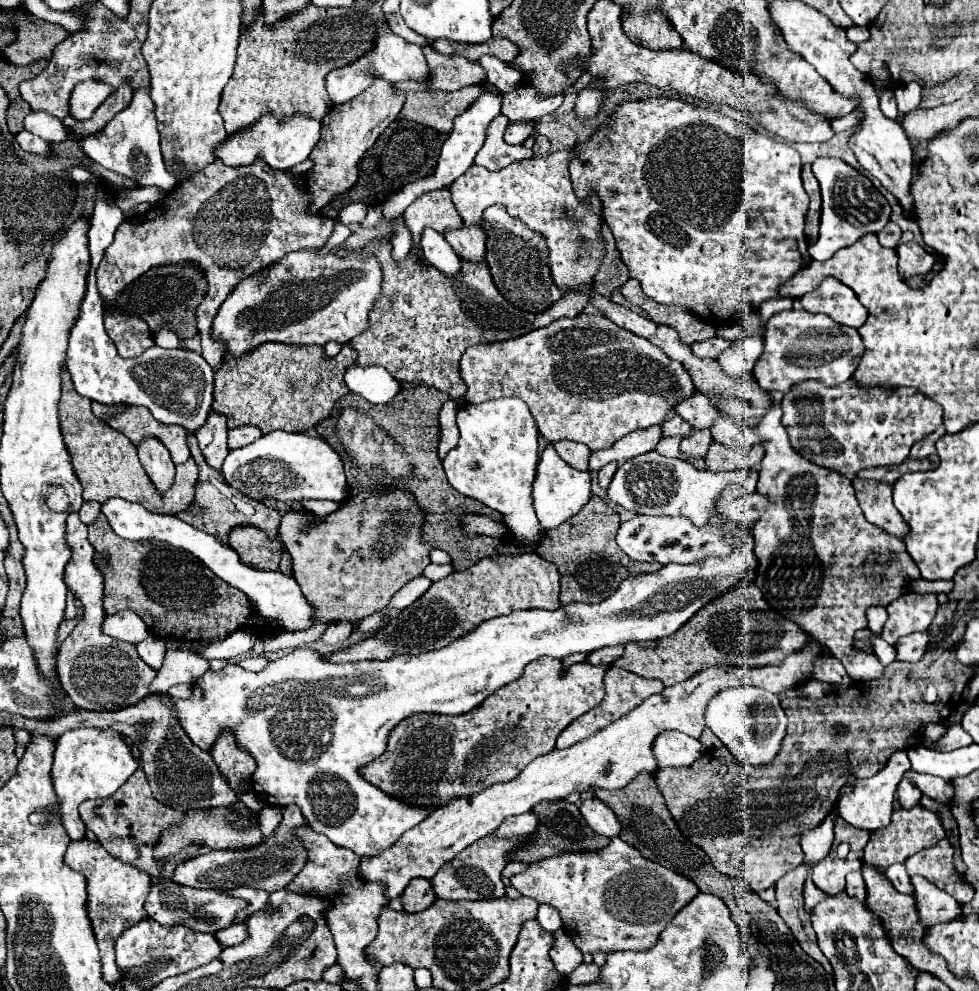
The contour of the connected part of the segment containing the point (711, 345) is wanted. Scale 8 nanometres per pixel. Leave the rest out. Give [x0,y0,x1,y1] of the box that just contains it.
[693,337,731,359]

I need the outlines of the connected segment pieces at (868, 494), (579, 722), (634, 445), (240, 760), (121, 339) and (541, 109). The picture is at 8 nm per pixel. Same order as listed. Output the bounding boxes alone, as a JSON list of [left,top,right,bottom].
[[851,479,905,539],[557,665,665,749],[589,425,661,471],[211,731,255,789],[105,309,153,358],[503,85,563,121]]

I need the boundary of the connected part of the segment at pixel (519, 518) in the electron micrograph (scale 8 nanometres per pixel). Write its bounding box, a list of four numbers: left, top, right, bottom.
[443,397,545,541]

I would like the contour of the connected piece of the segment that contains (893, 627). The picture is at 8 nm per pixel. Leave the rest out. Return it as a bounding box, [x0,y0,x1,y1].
[883,593,937,645]

